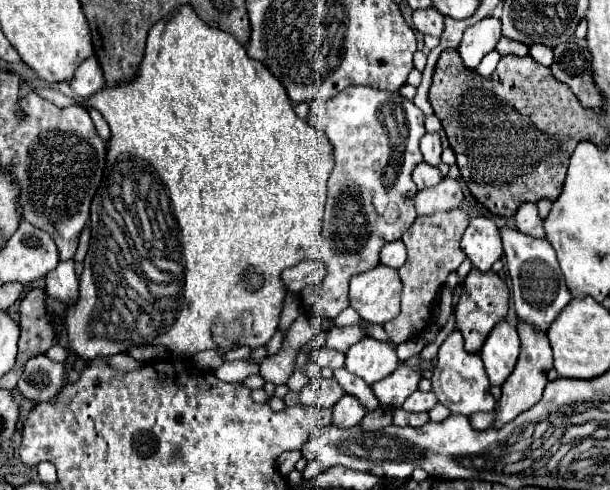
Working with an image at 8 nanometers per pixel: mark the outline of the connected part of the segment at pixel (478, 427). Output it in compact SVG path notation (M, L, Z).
M473 413L473 415L469 415L469 423L475 431L485 431L493 423L493 417L495 417L495 413Z

